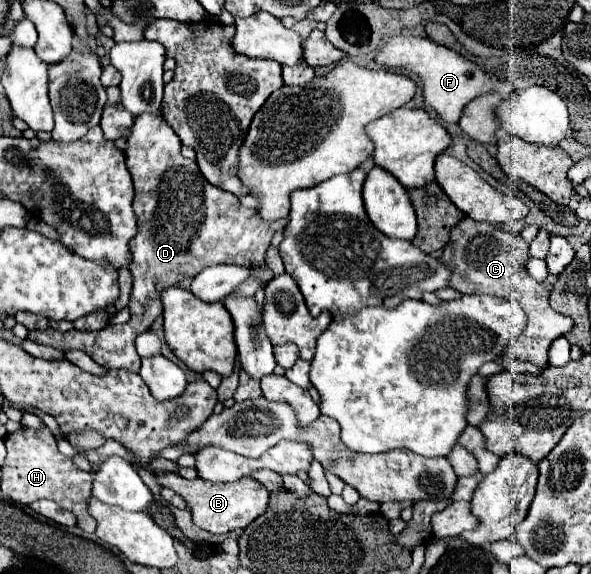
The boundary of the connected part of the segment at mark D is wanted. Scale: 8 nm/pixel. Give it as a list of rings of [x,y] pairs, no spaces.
[[[162,113],[160,115],[140,115],[134,121],[132,127],[132,135],[128,137],[128,149],[126,149],[126,165],[128,171],[134,179],[134,191],[136,191],[136,199],[134,199],[134,211],[138,215],[138,235],[132,239],[132,263],[130,263],[130,273],[132,273],[132,291],[130,291],[130,303],[128,303],[128,311],[130,311],[130,319],[124,325],[108,325],[100,331],[76,331],[70,329],[66,333],[56,331],[52,327],[48,327],[46,331],[30,331],[28,337],[36,343],[44,343],[44,345],[52,345],[56,349],[82,349],[86,351],[98,365],[106,367],[106,369],[136,369],[136,359],[140,359],[140,355],[136,353],[134,347],[134,339],[150,329],[152,321],[162,313],[162,301],[160,301],[160,293],[172,285],[178,285],[178,281],[196,275],[198,271],[202,271],[208,265],[220,265],[220,263],[228,263],[228,265],[238,265],[238,267],[246,267],[246,269],[256,269],[256,267],[264,267],[264,255],[266,249],[270,247],[272,235],[276,229],[284,229],[288,219],[278,219],[278,221],[264,221],[260,219],[260,215],[252,209],[246,209],[240,205],[238,197],[234,197],[228,191],[222,191],[218,187],[212,187],[200,173],[196,161],[182,157],[180,153],[180,139],[178,135],[172,131],[172,127],[166,125]]]

